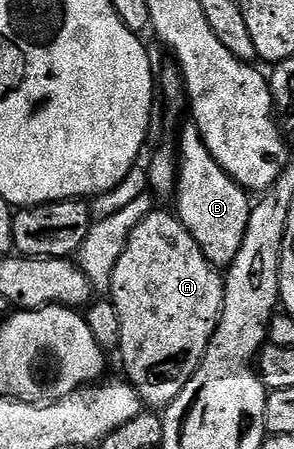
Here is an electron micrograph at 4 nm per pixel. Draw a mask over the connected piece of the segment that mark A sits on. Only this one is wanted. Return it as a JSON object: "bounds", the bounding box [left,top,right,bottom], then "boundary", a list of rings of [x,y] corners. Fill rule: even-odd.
{"bounds":[109,209,225,408],"boundary":[[[154,209],[131,233],[123,255],[115,265],[109,291],[111,301],[119,313],[119,356],[125,362],[124,378],[139,393],[146,408],[170,407],[175,397],[183,393],[187,381],[191,381],[199,369],[217,323],[221,320],[221,310],[225,304],[225,280],[222,272],[210,265],[195,237],[187,233],[172,210]]]}

